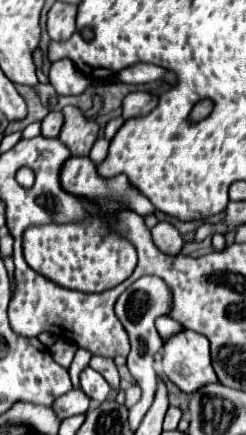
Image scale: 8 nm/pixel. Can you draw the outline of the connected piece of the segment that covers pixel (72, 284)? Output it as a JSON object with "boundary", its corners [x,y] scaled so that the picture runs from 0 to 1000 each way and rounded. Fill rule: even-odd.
{"boundary":[[[354,501],[321,515],[134,520],[93,538],[93,584],[110,607],[199,644],[329,671],[419,671],[467,662],[533,634],[557,607],[549,570],[435,529],[435,506]]]}

